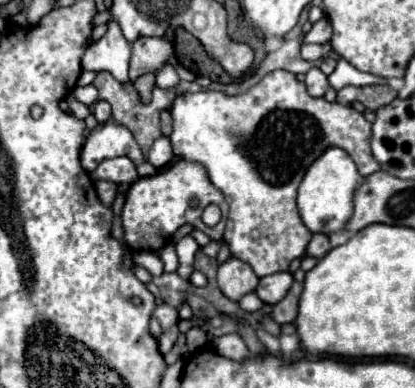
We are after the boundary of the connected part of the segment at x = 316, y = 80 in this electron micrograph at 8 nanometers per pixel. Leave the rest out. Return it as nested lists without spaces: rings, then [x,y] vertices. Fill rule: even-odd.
[[[313,67],[307,75],[305,75],[305,85],[307,85],[307,91],[311,97],[323,97],[325,91],[329,89],[329,81],[327,81],[327,75]]]

